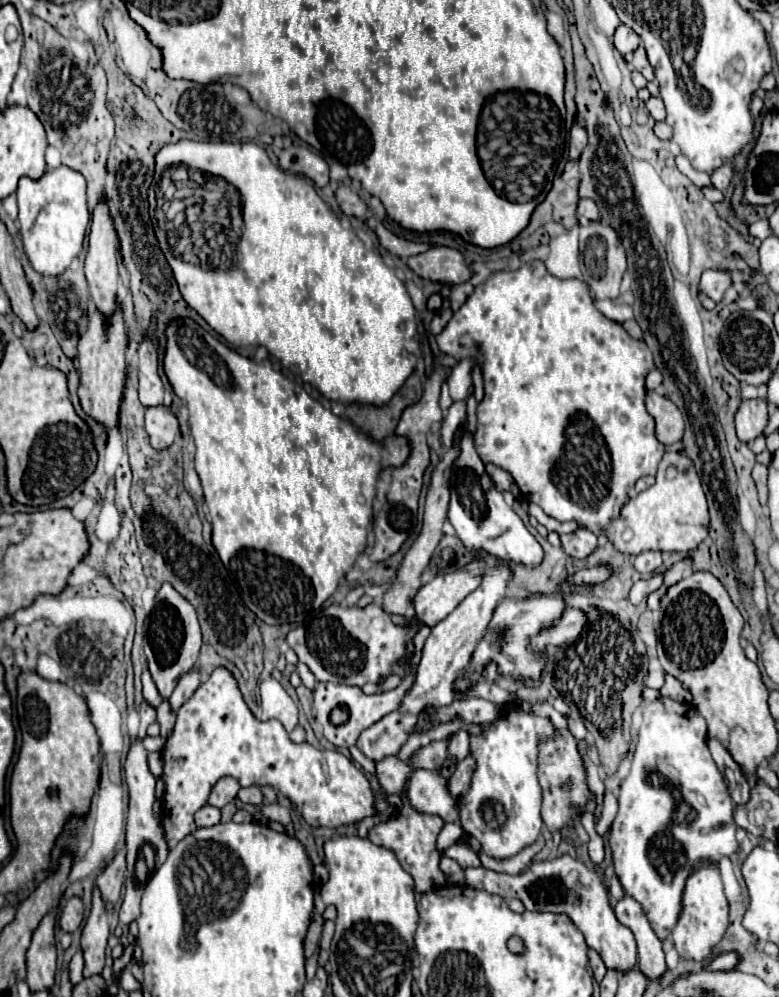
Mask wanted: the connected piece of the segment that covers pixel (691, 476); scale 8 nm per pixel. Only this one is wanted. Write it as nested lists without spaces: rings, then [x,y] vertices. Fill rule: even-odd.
[[[666,452],[656,474],[656,484],[640,492],[636,498],[628,500],[622,508],[620,518],[612,520],[606,528],[610,542],[624,554],[640,554],[644,550],[660,552],[688,552],[694,550],[706,536],[708,528],[708,506],[700,484],[700,476],[694,462],[680,452]],[[676,466],[678,476],[674,480],[666,478],[666,468]]]

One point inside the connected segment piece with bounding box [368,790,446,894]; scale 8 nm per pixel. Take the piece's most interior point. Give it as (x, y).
(411, 836)

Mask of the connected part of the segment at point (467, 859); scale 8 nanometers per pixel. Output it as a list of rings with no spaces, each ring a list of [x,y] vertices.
[[[462,836],[456,844],[452,844],[450,848],[444,851],[444,855],[452,860],[456,860],[462,868],[470,868],[470,866],[480,866],[478,856],[474,854],[474,850],[468,844],[468,836]]]

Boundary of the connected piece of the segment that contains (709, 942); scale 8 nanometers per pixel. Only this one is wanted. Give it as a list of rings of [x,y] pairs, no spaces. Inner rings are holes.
[[[700,864],[692,872],[692,876],[686,882],[684,888],[684,908],[680,914],[680,920],[672,932],[676,950],[686,960],[696,962],[708,962],[712,958],[712,952],[716,944],[722,940],[726,928],[728,928],[728,902],[722,890],[722,878],[720,868],[716,864]]]

